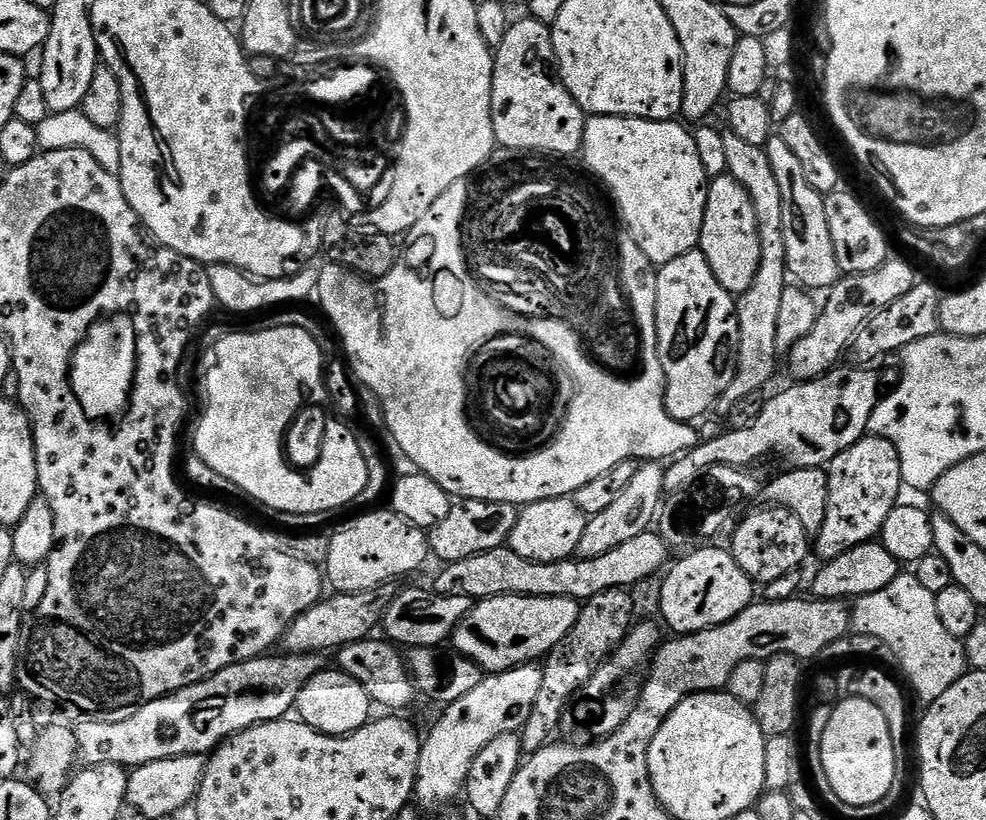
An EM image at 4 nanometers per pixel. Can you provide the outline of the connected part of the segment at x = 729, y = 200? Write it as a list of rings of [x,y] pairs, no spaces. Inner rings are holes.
[[[731,175],[715,177],[708,186],[708,201],[700,231],[698,251],[704,258],[714,278],[726,291],[739,294],[754,282],[760,265],[760,239],[756,230],[756,215],[748,191],[743,183],[731,180]]]

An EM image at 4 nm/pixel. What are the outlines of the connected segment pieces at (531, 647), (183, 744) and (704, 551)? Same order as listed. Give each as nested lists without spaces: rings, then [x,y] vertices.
[[[491,596],[489,600],[473,603],[470,614],[452,631],[450,637],[452,652],[457,657],[464,657],[472,661],[480,670],[488,674],[505,672],[520,664],[530,664],[547,657],[548,653],[553,652],[558,646],[558,642],[562,642],[562,638],[566,638],[566,634],[570,634],[580,610],[581,605],[577,601],[565,596],[562,598],[554,598],[553,596]]]
[[[307,652],[302,656],[265,654],[254,660],[238,662],[234,666],[226,666],[218,674],[206,678],[197,684],[186,686],[182,690],[172,692],[169,696],[158,698],[138,710],[130,718],[113,724],[93,724],[83,729],[80,736],[80,752],[84,755],[85,765],[100,763],[118,764],[125,770],[140,768],[159,759],[174,759],[179,756],[199,756],[211,753],[223,740],[233,736],[235,732],[246,730],[255,724],[265,724],[271,720],[283,720],[296,707],[298,694],[317,674],[325,671],[325,657],[318,652]]]
[[[701,546],[687,554],[672,569],[660,588],[660,612],[676,634],[691,634],[730,622],[742,609],[753,603],[754,582],[741,571],[731,551],[716,546]]]

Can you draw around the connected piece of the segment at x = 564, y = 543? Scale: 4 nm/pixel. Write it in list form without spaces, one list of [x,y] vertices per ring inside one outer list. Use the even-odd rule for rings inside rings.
[[[555,496],[552,500],[539,500],[523,505],[519,509],[514,528],[506,545],[509,552],[518,558],[535,564],[549,564],[576,556],[578,542],[582,542],[582,530],[586,530],[589,517],[578,510],[575,499],[568,496]]]

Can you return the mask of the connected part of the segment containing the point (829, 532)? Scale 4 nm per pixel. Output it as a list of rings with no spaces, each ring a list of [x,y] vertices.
[[[874,434],[865,435],[854,446],[842,450],[826,465],[828,473],[828,505],[822,530],[814,536],[814,556],[827,562],[859,544],[875,541],[886,518],[898,506],[902,481],[900,459],[888,440]]]

